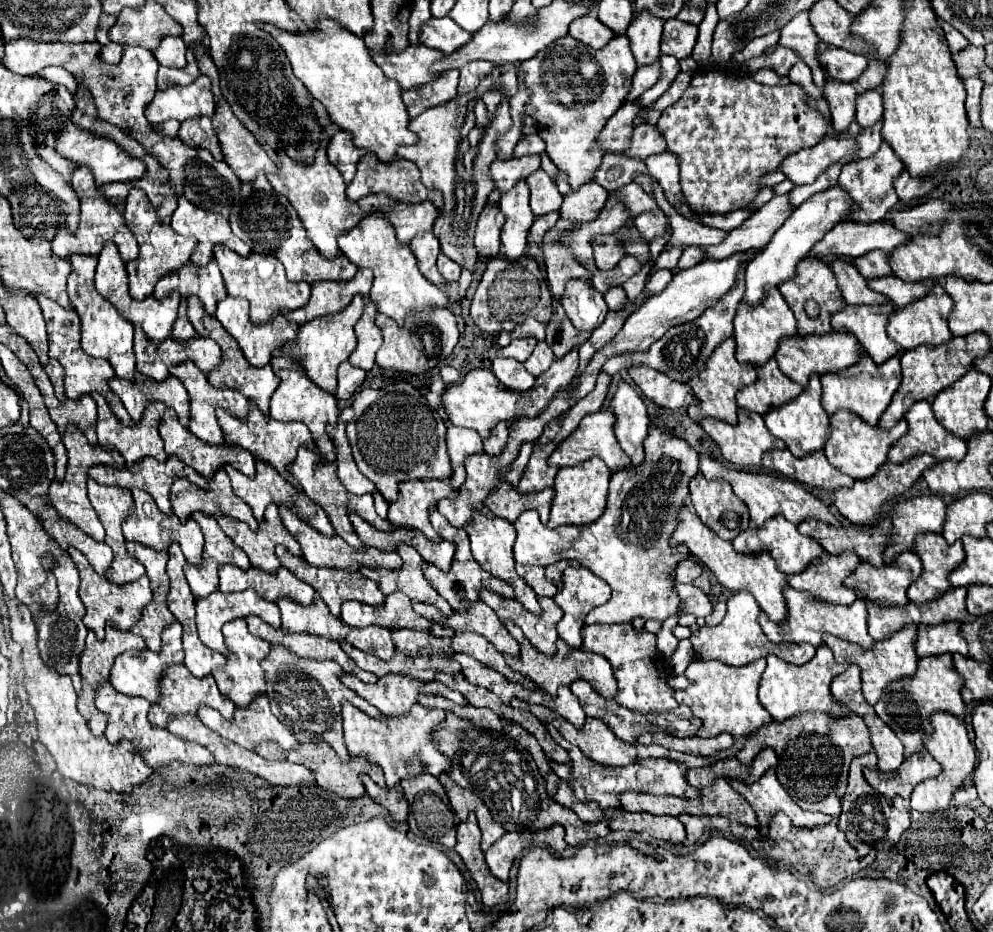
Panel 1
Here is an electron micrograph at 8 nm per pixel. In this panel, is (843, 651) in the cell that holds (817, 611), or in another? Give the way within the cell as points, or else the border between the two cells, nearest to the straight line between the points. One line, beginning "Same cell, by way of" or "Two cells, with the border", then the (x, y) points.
Two cells, with the border (823, 643), (823, 635), (825, 633), (833, 634), (842, 640), (856, 643), (862, 646), (862, 648), (867, 649), (871, 649), (875, 641)

